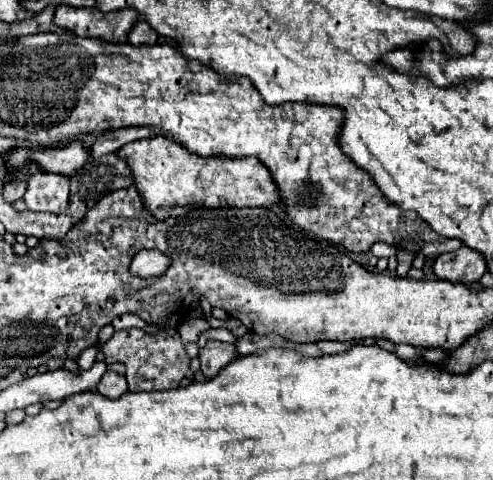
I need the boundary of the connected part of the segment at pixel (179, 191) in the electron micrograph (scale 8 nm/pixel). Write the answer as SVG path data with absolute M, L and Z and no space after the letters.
M165 136L129 142L117 154L133 168L135 188L157 220L167 220L193 208L255 208L279 200L269 170L253 156L203 158Z

